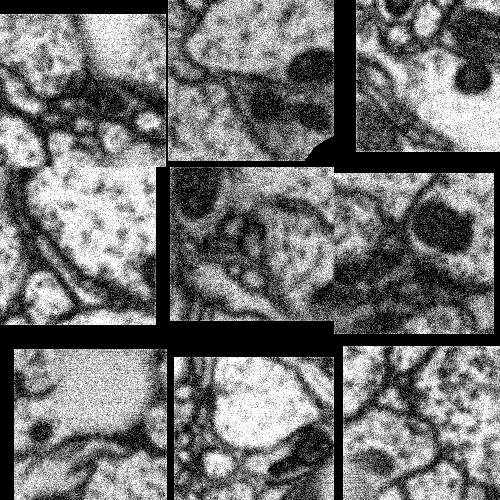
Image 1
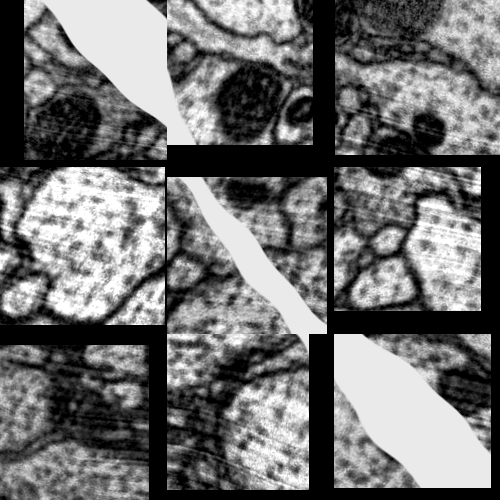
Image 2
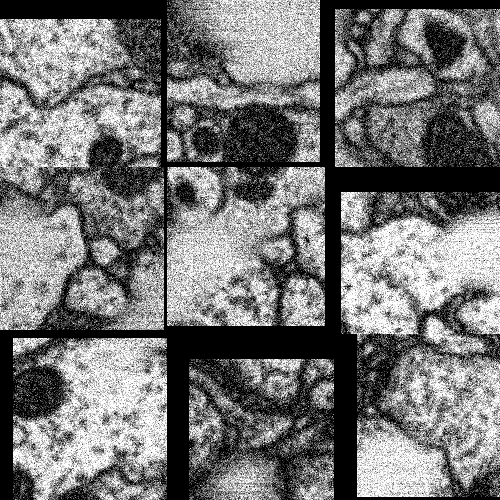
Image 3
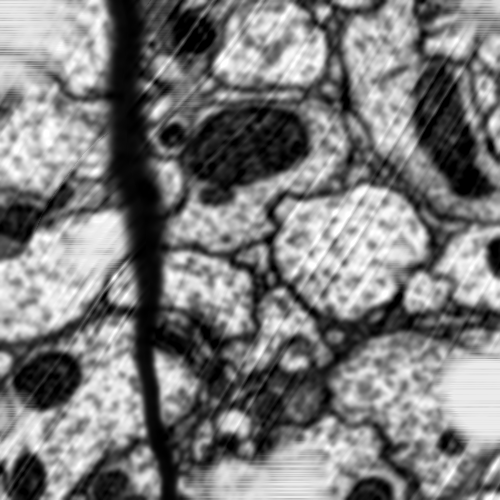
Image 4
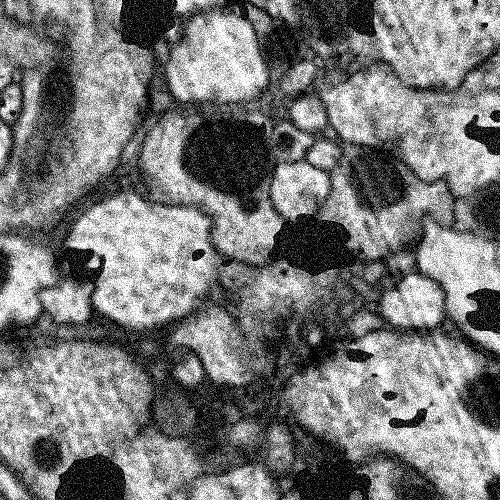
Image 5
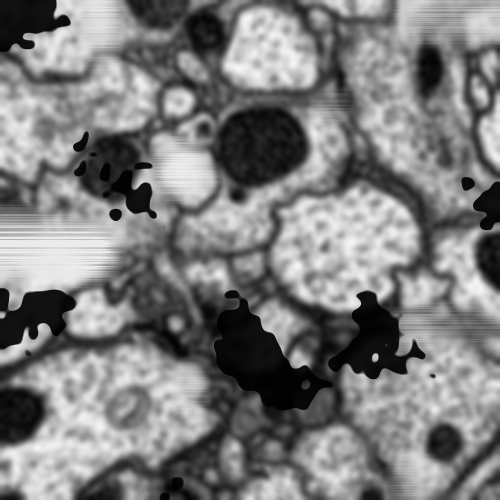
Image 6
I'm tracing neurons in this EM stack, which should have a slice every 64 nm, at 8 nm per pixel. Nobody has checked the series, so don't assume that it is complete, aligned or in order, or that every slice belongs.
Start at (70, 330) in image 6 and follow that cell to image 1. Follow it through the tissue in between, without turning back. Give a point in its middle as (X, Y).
(46, 298)

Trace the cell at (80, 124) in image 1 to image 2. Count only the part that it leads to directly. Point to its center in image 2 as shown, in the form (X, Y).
(90, 380)

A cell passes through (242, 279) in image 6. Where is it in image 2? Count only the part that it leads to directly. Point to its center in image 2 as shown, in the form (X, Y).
(182, 274)

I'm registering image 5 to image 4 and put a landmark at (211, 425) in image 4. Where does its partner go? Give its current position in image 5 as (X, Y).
(273, 436)

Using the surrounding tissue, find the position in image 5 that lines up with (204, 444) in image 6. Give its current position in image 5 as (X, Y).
(305, 433)

